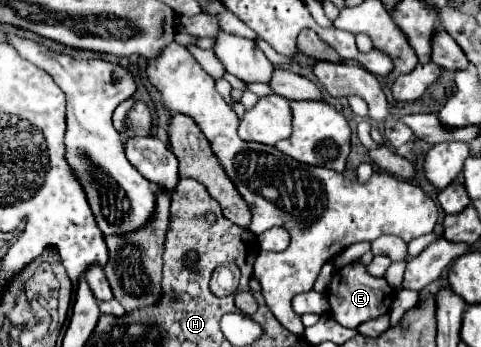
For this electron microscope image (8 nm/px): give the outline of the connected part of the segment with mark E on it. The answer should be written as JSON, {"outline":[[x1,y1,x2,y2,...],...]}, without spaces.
{"outline":[[351,263,333,273,327,291,327,301,329,301,329,315,337,323,349,329,357,329,361,323,389,313,389,307,393,303,393,289,383,277,371,277,361,263]]}

